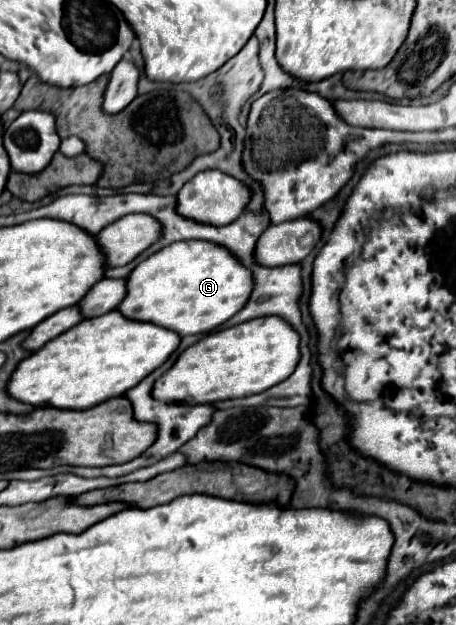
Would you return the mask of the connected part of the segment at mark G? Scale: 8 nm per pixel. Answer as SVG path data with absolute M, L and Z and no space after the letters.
M181 240L151 254L129 274L127 296L117 310L125 318L151 322L151 324L175 330L181 336L189 336L189 334L211 332L217 326L225 324L247 304L251 292L253 292L253 272L249 272L249 268L245 268L241 260L233 256L233 252L207 240Z

